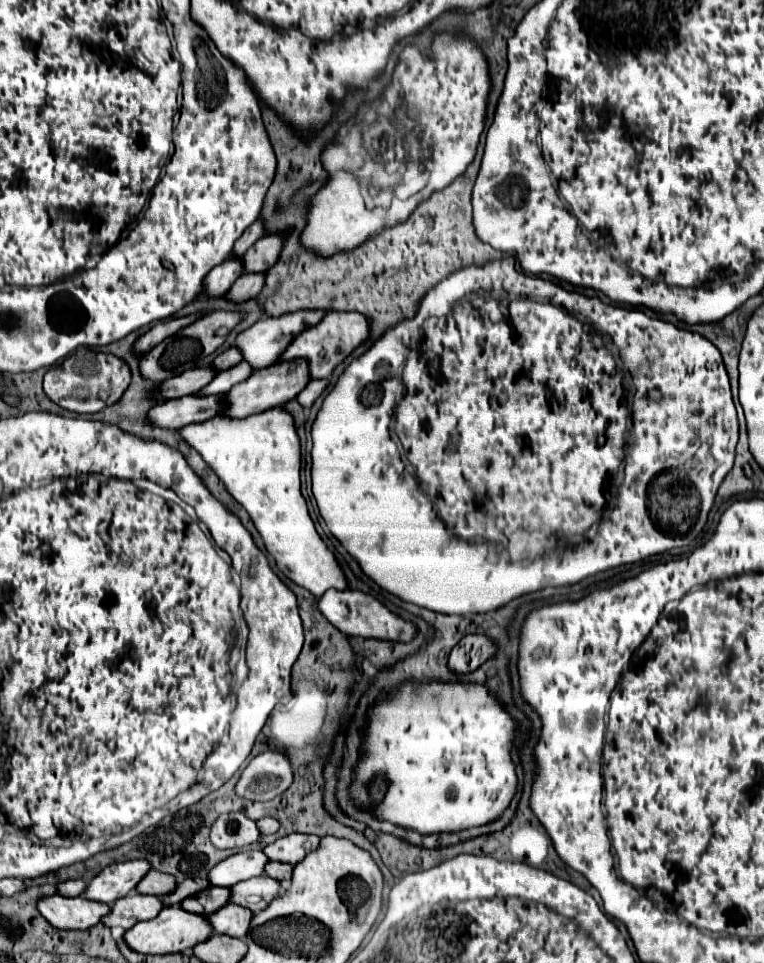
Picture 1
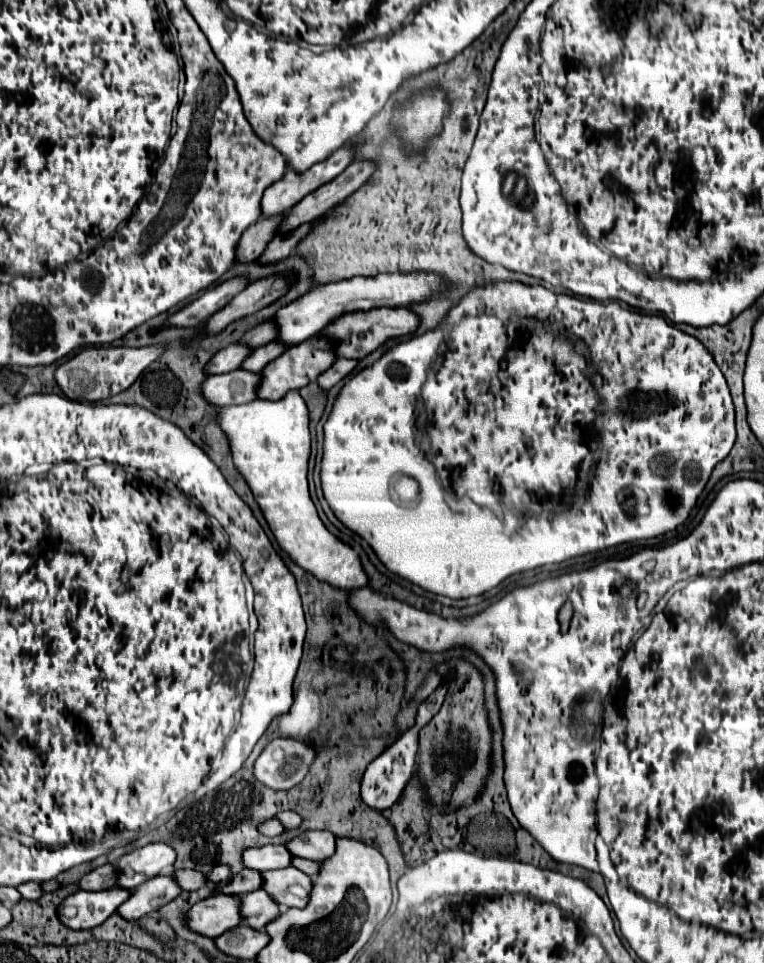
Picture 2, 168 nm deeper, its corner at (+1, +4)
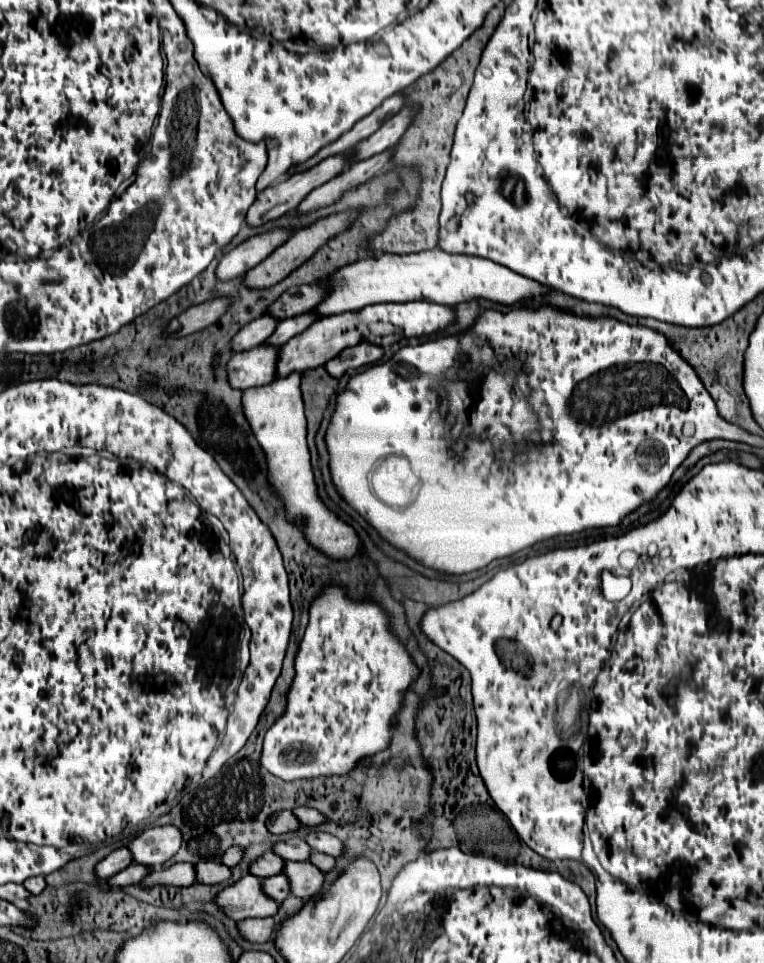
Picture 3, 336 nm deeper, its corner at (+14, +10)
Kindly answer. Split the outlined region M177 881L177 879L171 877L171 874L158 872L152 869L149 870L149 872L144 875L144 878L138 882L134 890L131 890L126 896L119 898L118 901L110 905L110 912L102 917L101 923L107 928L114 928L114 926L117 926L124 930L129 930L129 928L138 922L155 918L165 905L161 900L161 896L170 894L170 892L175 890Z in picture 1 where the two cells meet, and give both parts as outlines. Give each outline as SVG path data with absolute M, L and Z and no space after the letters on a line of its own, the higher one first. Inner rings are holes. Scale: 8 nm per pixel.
M149 870L135 887L136 892L150 896L165 896L175 890L177 879L171 874Z
M134 889L123 898L119 898L118 901L114 902L114 904L110 905L110 912L102 917L101 923L107 928L114 928L114 926L117 926L124 930L129 930L129 928L138 922L155 918L164 905L165 904L162 902L161 897L140 894L139 892L136 892L136 889Z

